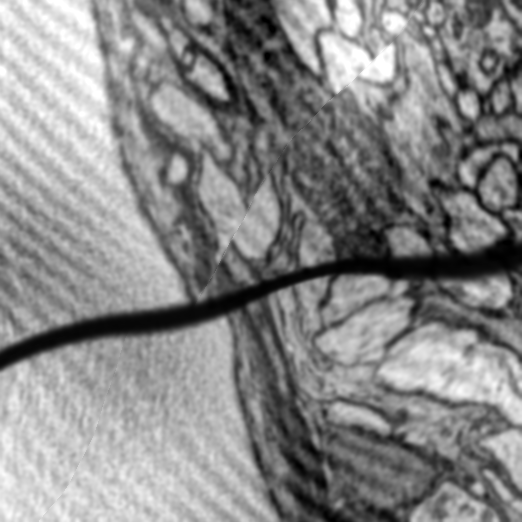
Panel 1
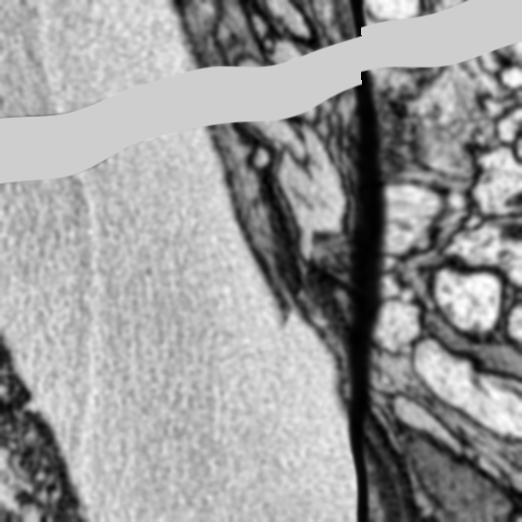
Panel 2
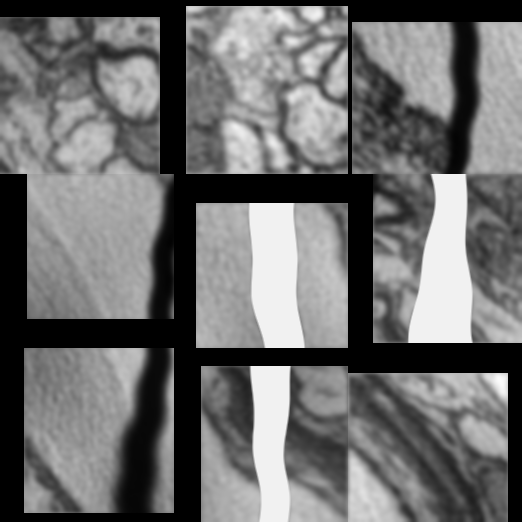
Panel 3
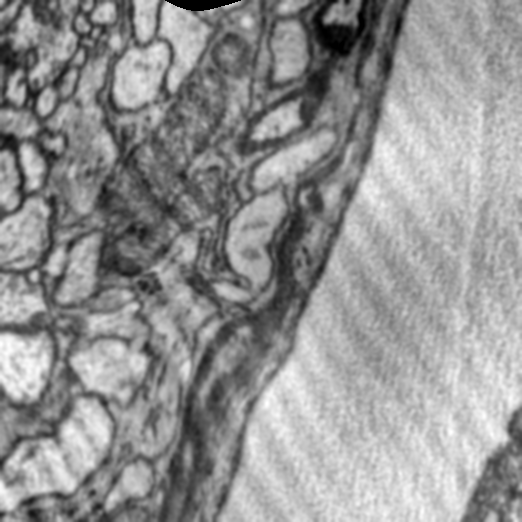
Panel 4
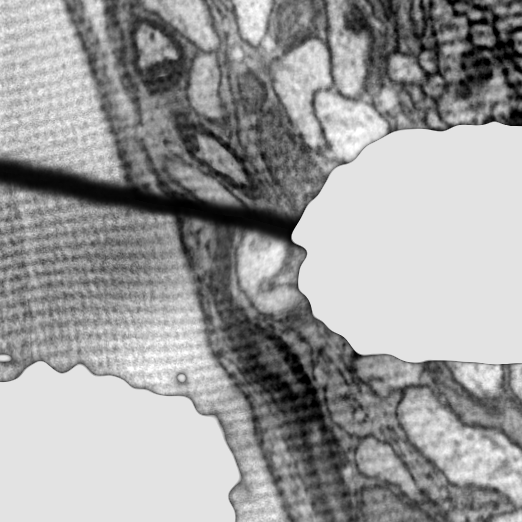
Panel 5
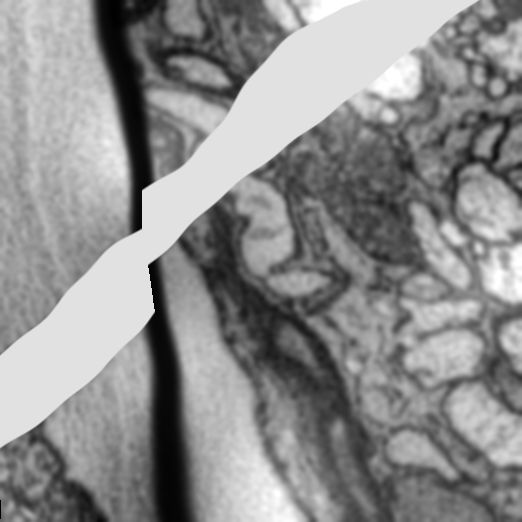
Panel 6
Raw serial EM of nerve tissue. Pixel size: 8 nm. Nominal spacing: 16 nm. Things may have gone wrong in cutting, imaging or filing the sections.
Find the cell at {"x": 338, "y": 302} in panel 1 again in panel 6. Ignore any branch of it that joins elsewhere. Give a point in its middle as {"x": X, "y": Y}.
{"x": 428, "y": 317}

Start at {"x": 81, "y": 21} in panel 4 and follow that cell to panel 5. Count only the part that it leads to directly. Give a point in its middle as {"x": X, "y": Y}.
{"x": 436, "y": 86}

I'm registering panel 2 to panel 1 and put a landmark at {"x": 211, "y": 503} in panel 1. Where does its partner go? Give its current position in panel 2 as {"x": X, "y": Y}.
{"x": 301, "y": 491}

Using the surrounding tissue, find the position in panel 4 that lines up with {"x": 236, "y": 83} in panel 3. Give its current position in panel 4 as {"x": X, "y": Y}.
{"x": 96, "y": 194}

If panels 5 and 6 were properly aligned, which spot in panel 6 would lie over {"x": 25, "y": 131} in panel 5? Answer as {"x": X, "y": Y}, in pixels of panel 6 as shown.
{"x": 62, "y": 82}

